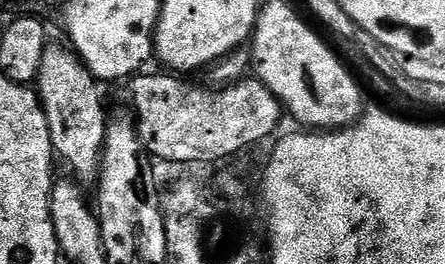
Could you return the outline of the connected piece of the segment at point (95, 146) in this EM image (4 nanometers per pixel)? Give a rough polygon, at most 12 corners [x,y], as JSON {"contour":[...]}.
{"contour":[[45,48],[34,87],[53,152],[77,184],[100,178],[98,81],[75,51]]}

